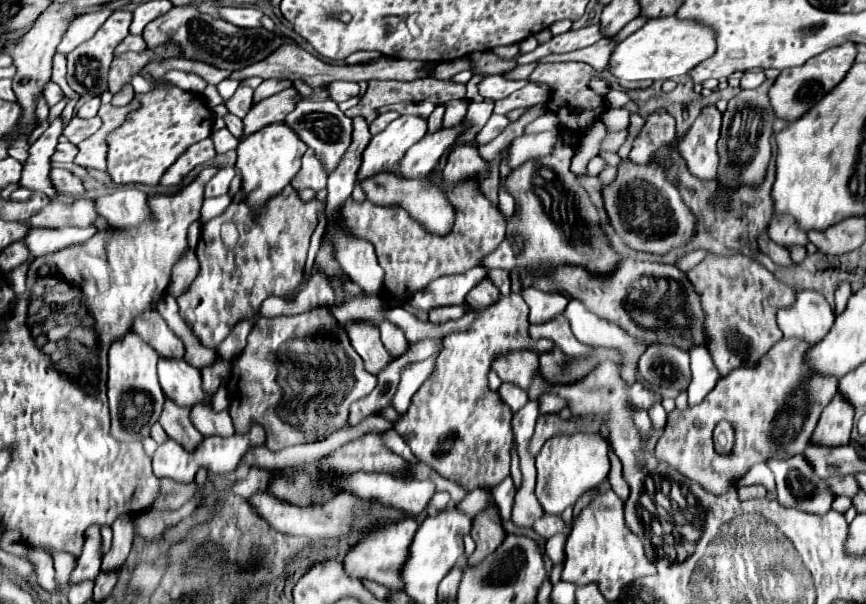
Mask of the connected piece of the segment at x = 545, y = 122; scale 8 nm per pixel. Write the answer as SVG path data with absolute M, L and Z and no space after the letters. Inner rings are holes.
M547 111L534 120L531 125L528 125L525 129L525 133L539 133L553 129L559 129L559 120L555 114Z

